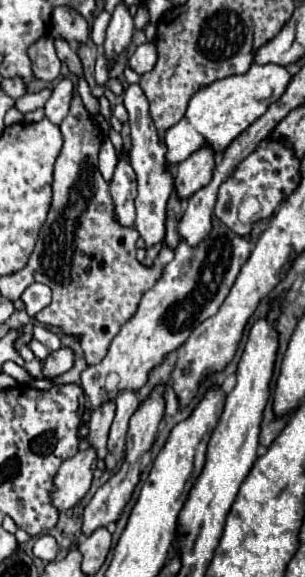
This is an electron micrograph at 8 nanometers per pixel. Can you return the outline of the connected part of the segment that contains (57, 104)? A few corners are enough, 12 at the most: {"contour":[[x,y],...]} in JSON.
{"contour":[[59,80],[45,104],[45,116],[61,124],[73,98],[73,80]]}

